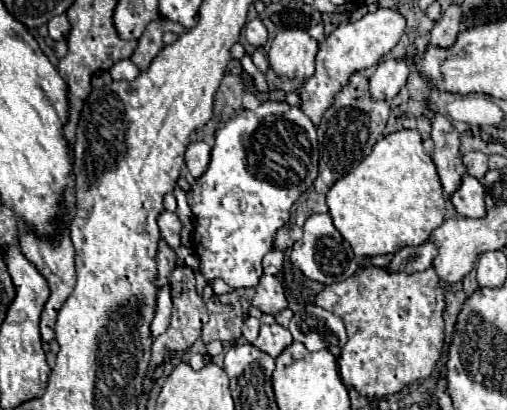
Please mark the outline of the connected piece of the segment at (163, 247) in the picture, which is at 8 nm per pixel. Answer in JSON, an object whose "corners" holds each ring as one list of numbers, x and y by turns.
{"corners":[[159,239,159,247,157,247,155,259,157,259,157,279,153,283,157,283,157,289,161,289,161,287,169,285,171,273,173,273,175,265,177,265,179,257,175,255,175,251,163,239]]}

